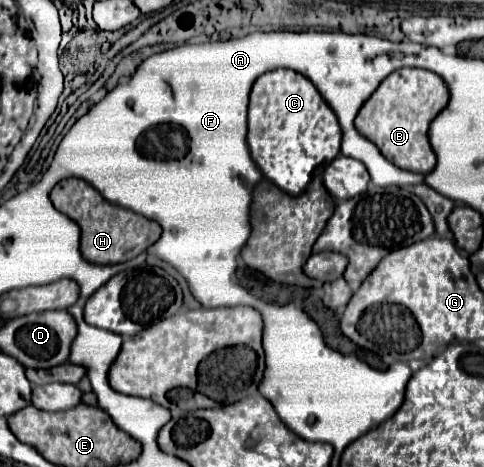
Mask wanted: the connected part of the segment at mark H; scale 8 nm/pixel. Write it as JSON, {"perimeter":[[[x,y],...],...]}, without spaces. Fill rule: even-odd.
{"perimeter":[[[62,179],[56,183],[56,187],[50,193],[50,201],[58,211],[68,215],[72,221],[78,223],[82,231],[82,243],[80,251],[86,261],[90,263],[124,263],[134,257],[138,257],[142,251],[146,251],[150,245],[154,245],[162,229],[156,221],[146,219],[134,211],[128,211],[124,207],[108,203],[92,185],[78,183],[82,179]]]}

